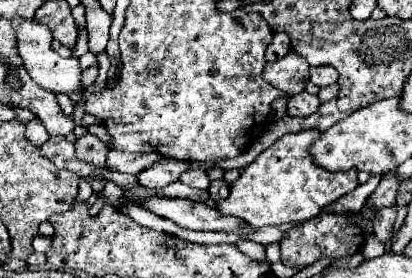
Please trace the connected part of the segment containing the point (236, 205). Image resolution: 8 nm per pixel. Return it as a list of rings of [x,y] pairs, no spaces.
[[[305,129],[299,133],[283,135],[269,149],[265,149],[251,165],[243,169],[239,179],[231,183],[231,193],[217,205],[223,215],[233,215],[255,229],[263,225],[281,225],[289,221],[307,221],[321,213],[321,209],[341,195],[351,193],[357,183],[357,169],[353,171],[325,171],[317,167],[311,155],[311,145],[319,139],[317,129]]]

